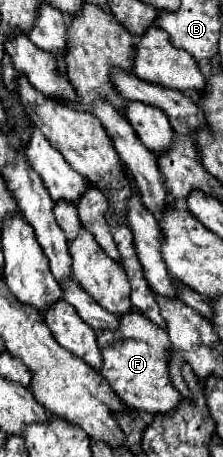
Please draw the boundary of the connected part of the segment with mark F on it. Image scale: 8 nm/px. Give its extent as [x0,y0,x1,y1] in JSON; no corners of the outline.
[98,310,182,414]

